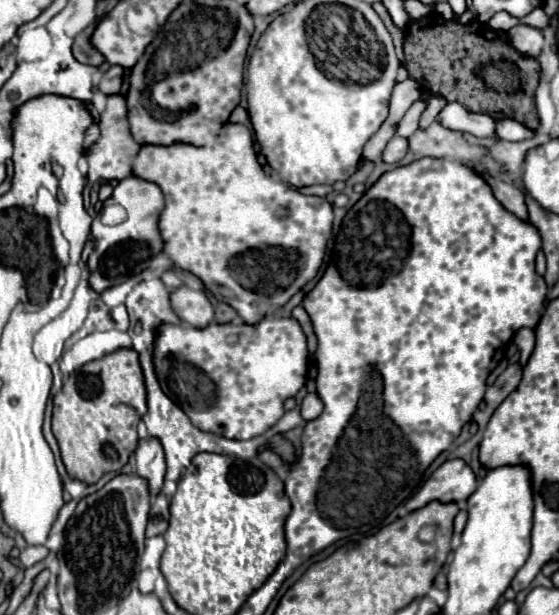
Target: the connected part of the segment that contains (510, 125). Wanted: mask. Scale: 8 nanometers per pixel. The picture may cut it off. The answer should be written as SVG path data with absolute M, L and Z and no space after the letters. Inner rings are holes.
M499 120L497 122L497 138L501 138L501 140L527 140L533 136L535 136L535 132L517 120Z

